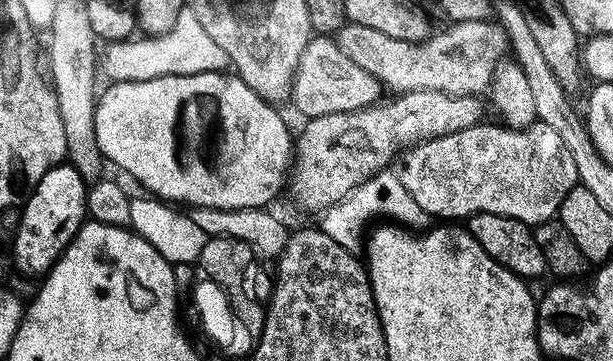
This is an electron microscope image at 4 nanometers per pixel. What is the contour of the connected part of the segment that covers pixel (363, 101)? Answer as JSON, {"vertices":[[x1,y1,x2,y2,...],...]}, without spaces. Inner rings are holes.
{"vertices":[[314,35,311,36,308,47,304,47,304,55,300,55,290,101,303,113,303,118,309,119,320,115,336,115,340,111,363,109,375,104,383,96,381,93,384,93,381,82,354,63,333,36]]}

